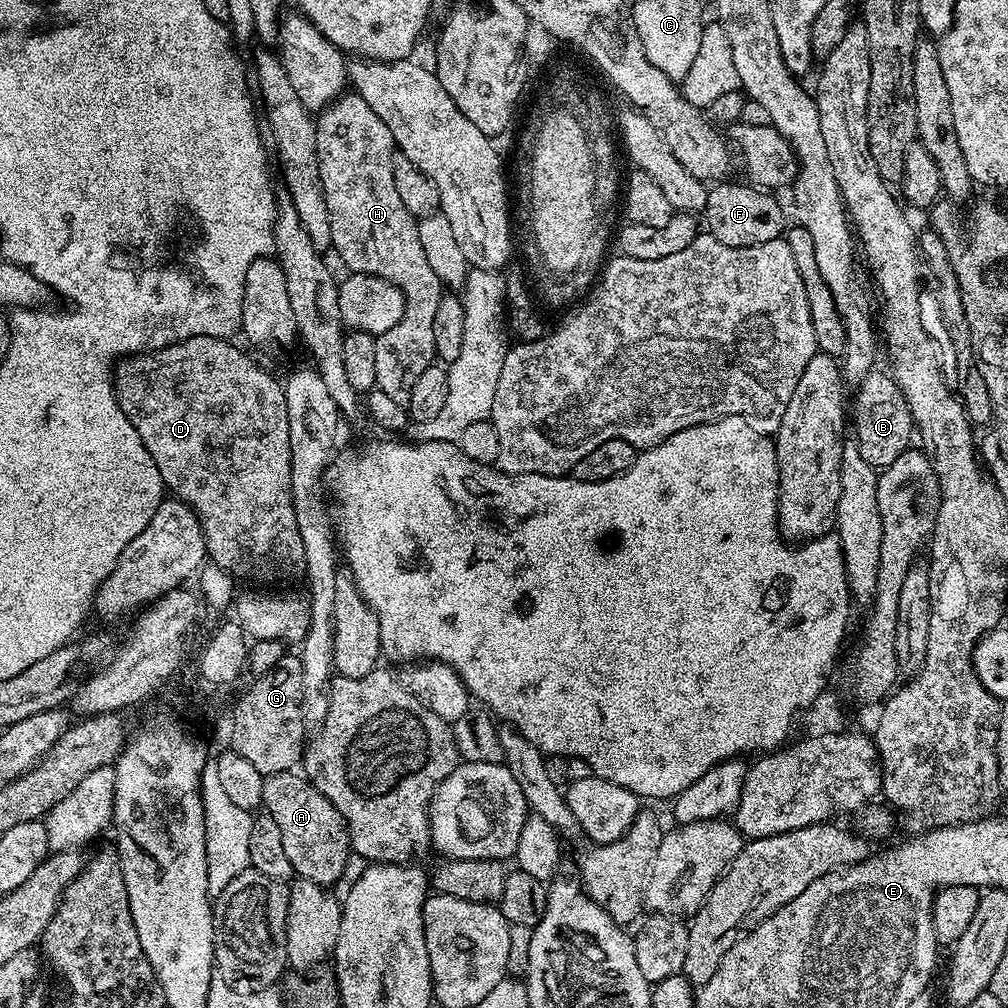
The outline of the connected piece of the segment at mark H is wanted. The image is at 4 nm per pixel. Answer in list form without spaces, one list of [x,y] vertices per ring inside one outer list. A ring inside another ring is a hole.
[[[354,90],[345,91],[337,100],[332,101],[315,117],[316,149],[318,150],[318,174],[322,178],[322,194],[326,198],[326,210],[330,210],[330,234],[332,248],[340,255],[342,263],[348,267],[349,273],[361,272],[371,276],[381,276],[388,280],[404,295],[404,313],[396,326],[390,326],[382,335],[376,337],[374,346],[374,370],[376,371],[376,387],[400,404],[407,405],[410,390],[414,382],[418,382],[418,374],[426,370],[437,359],[436,335],[434,334],[434,313],[438,311],[438,302],[442,295],[442,285],[438,274],[430,267],[426,258],[426,250],[422,250],[422,241],[418,239],[418,220],[406,210],[394,186],[394,166],[392,153],[394,145],[392,135],[366,106],[366,98],[362,98]]]

